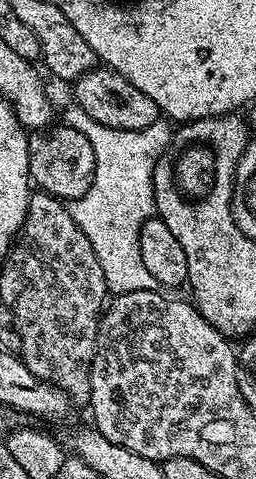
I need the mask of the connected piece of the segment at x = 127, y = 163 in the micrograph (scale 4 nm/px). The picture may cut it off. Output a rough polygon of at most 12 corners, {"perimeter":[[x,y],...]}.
{"perimeter":[[75,105],[94,149],[70,210],[109,292],[157,290],[138,244],[173,124],[110,129]]}

